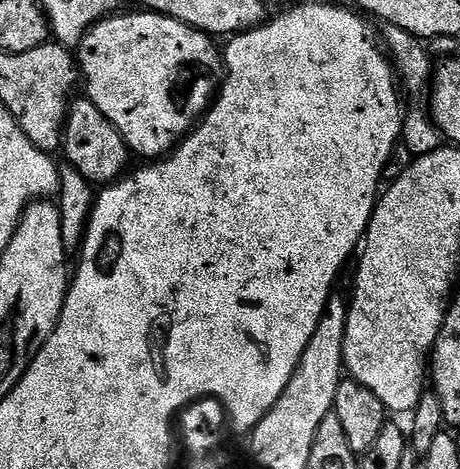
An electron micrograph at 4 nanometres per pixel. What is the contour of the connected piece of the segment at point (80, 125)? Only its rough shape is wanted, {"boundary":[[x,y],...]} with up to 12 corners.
{"boundary":[[88,99],[70,104],[60,152],[105,187],[131,150]]}

